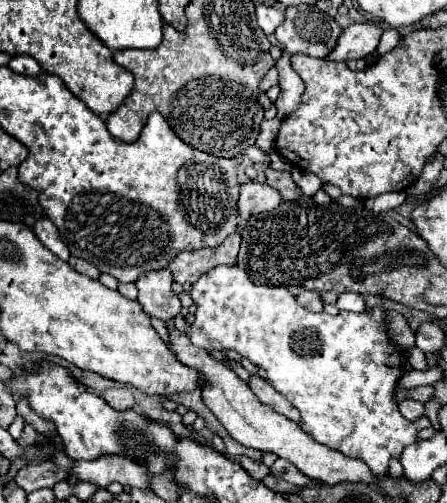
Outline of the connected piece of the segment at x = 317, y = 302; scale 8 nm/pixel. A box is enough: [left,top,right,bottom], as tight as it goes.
[295,292,323,312]

